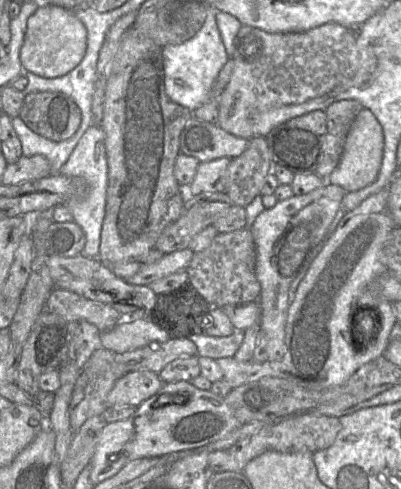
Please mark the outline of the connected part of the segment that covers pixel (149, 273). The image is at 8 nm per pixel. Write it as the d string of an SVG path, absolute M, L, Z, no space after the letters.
M189 247L164 254L160 260L141 268L133 276L127 278L126 281L130 284L148 286L169 274L185 271L190 265L194 254L195 252Z

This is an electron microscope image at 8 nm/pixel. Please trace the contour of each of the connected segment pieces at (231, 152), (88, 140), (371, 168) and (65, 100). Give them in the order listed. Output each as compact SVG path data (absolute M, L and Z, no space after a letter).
M193 117L181 132L180 152L195 157L199 162L218 158L234 159L247 149L249 140L226 132L218 124L205 122Z
M92 123L86 129L66 162L61 166L60 173L67 177L78 178L84 183L84 194L76 195L65 205L72 214L72 221L81 227L85 235L85 245L81 254L89 258L98 258L101 226L105 215L108 185L108 167L104 147L104 132L100 124Z
M362 108L347 134L340 161L327 181L340 186L345 192L357 191L371 184L377 178L381 167L383 147L384 136L381 124L369 109Z
M50 91L26 94L19 116L32 131L57 142L71 137L81 119L71 97Z

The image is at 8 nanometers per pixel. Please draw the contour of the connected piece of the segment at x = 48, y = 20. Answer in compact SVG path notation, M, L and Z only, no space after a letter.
M55 5L38 7L28 18L20 49L23 69L40 77L53 78L67 74L83 59L87 47L87 30L73 11Z

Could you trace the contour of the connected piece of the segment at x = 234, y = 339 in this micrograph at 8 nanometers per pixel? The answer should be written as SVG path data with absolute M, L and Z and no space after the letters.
M234 330L233 334L225 337L213 337L206 334L191 335L189 339L197 346L197 356L209 357L214 360L234 357L240 348L245 331Z

